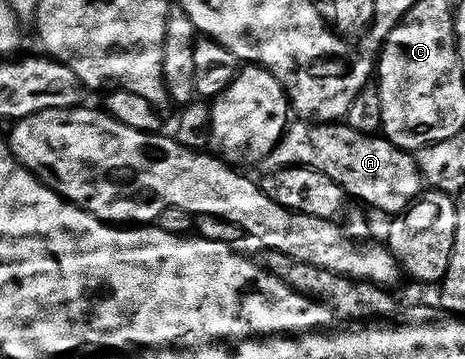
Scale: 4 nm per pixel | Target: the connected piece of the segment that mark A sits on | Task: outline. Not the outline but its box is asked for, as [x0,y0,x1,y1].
[262,120,426,216]

